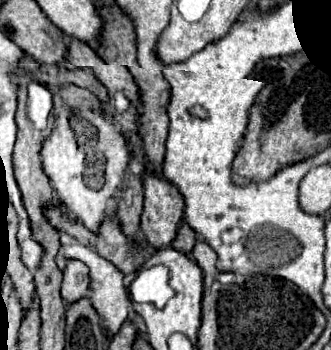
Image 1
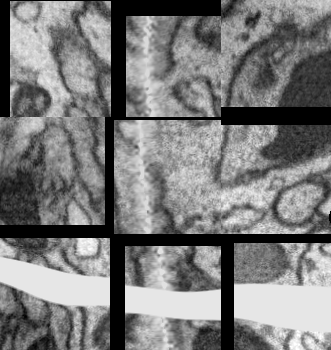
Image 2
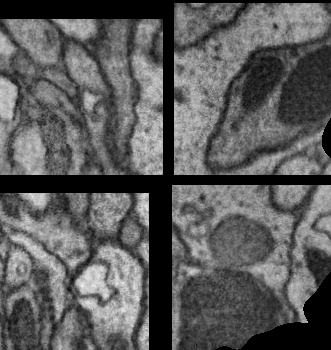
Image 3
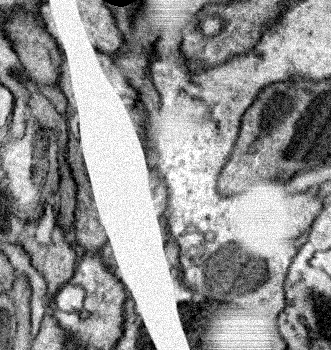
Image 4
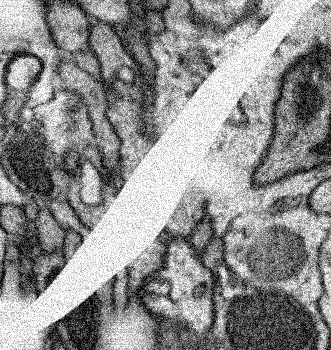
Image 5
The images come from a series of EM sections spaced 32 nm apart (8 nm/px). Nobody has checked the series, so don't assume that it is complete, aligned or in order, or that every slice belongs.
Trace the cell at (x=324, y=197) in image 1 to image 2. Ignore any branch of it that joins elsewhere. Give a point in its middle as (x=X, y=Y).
(x=297, y=205)

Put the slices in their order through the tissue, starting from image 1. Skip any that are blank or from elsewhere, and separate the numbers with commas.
1, 3, 4, 5, 2

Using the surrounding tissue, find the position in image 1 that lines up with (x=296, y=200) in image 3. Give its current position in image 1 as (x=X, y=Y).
(x=326, y=202)

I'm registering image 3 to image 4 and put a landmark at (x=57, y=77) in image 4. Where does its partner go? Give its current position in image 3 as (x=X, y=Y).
(x=64, y=64)

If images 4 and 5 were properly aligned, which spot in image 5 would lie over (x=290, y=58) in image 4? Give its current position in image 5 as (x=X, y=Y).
(x=306, y=38)

